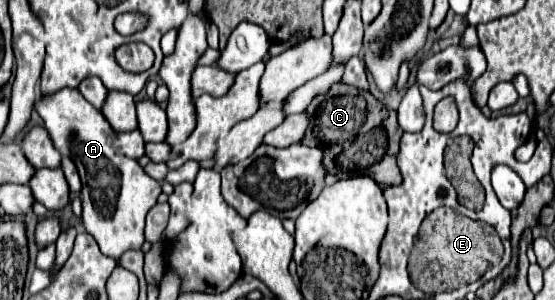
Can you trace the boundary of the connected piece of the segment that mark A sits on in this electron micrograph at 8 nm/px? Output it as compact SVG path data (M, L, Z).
M78 89L42 95L34 107L44 121L54 147L78 167L82 179L80 197L84 229L98 241L102 253L108 257L118 259L124 251L140 249L144 243L144 219L162 193L160 183L148 177L138 161L120 153L114 129Z

